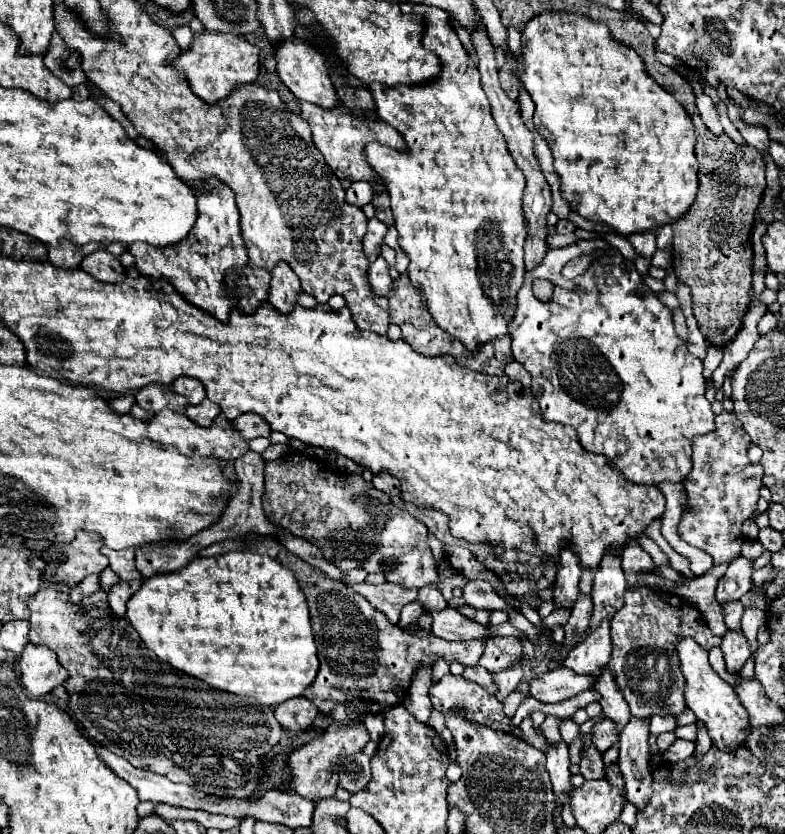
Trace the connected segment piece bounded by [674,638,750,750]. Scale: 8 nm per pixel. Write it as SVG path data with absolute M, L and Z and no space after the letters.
M682 638L674 646L680 658L680 672L686 678L686 690L684 690L686 706L696 714L698 720L706 724L712 742L720 750L736 750L736 746L744 746L744 734L746 734L744 728L750 726L750 722L748 722L748 712L740 704L734 688L712 670L708 662L708 652L692 638Z

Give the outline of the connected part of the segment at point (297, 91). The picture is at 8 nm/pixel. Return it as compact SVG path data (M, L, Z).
M292 36L292 38L286 38L284 42L282 40L276 42L274 58L278 60L276 72L278 72L280 80L288 86L288 90L296 98L318 104L322 108L332 108L332 106L338 104L338 96L336 96L336 90L332 86L332 80L330 80L330 74L328 74L328 68L326 68L326 60L318 52L318 48L314 48L312 44L308 44L302 38Z

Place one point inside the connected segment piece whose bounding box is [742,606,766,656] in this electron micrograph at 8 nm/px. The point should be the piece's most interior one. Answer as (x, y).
(753, 618)

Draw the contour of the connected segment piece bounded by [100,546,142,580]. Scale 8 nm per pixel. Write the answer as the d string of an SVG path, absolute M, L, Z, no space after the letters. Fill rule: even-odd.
M106 546L100 548L104 556L110 560L110 568L122 578L122 580L138 580L142 578L140 572L134 566L134 548L124 548L124 550L110 550Z

